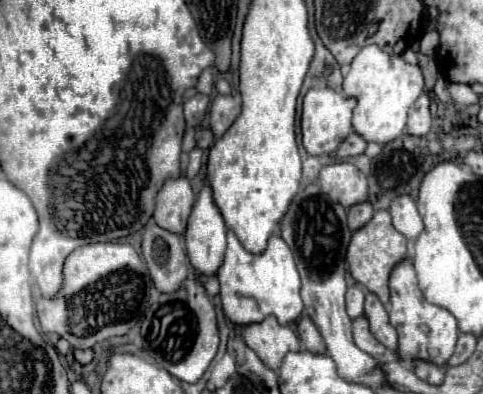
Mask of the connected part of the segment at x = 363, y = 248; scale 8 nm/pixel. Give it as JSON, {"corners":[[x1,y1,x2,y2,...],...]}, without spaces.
{"corners":[[376,211,366,227,354,231,346,253,346,261,350,265,352,277,358,283,362,283,370,293,376,293,384,305,388,305,390,301,390,293,388,293,390,271,406,257,408,257,408,239,392,227,388,211]]}

